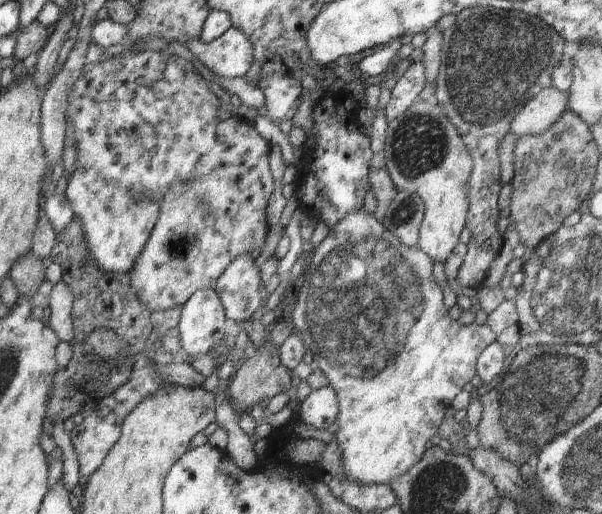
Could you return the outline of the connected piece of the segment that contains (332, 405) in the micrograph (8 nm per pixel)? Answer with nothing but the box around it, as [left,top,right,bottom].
[294,386,339,429]

